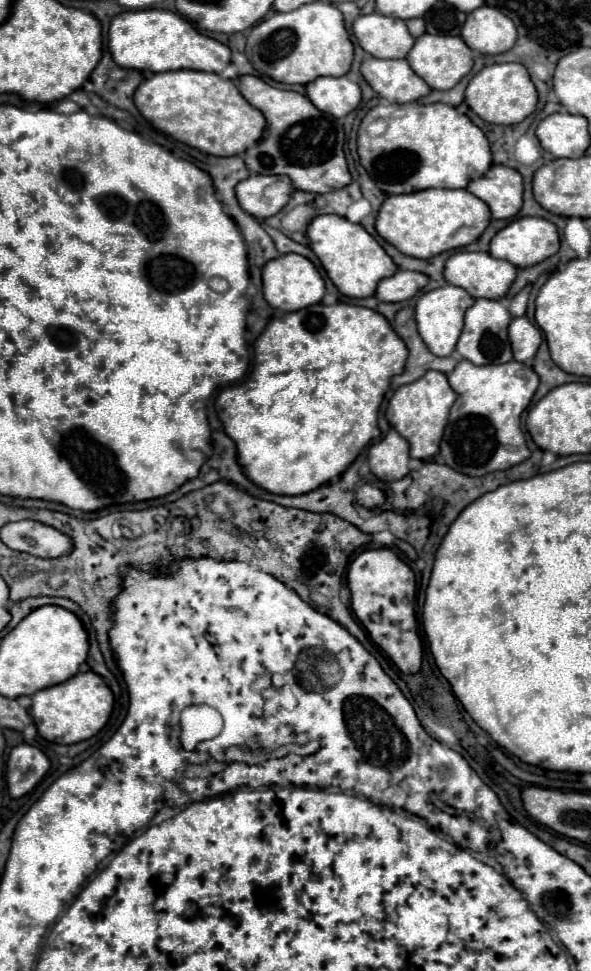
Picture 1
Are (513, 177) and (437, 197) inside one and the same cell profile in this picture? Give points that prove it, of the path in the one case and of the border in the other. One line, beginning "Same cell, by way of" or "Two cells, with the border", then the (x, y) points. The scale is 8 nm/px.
Two cells, with the border (466, 189), (467, 192), (477, 196), (477, 198), (480, 198), (487, 204), (491, 211), (492, 219)

